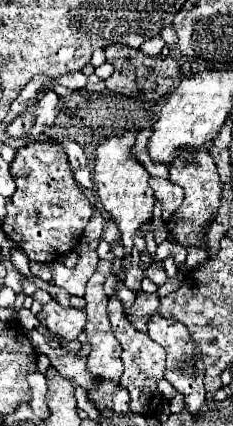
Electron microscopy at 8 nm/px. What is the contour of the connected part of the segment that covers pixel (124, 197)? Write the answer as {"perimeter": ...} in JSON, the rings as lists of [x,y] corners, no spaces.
{"perimeter":[[[130,128],[130,130],[132,132],[110,134],[110,140],[102,140],[100,144],[94,144],[94,150],[92,150],[96,196],[102,202],[104,210],[110,214],[110,218],[120,228],[122,244],[126,248],[126,254],[130,254],[130,250],[134,246],[134,232],[150,220],[152,206],[156,202],[156,198],[152,194],[152,188],[148,186],[150,174],[132,154],[138,132],[134,128]]]}

